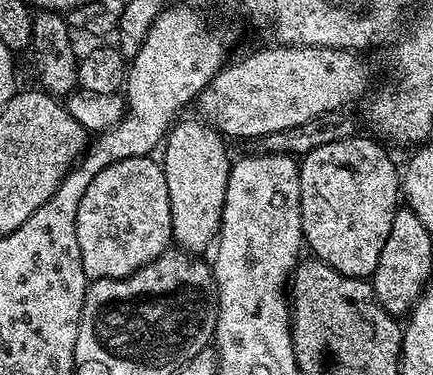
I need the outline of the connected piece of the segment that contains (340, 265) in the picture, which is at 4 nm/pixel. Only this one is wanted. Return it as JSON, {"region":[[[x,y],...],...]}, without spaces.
{"region":[[[361,136],[327,143],[327,147],[315,147],[315,151],[300,158],[301,222],[305,232],[304,244],[313,248],[314,258],[326,261],[332,269],[348,277],[369,279],[379,263],[379,251],[383,251],[383,243],[387,243],[391,219],[399,208],[399,169],[393,166],[383,146]]]}

